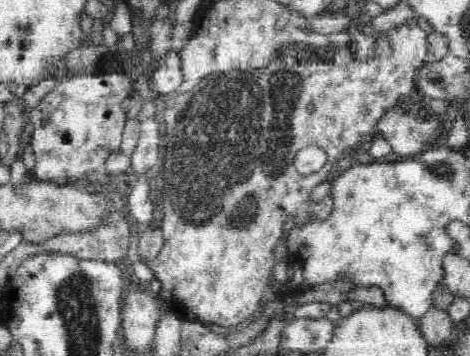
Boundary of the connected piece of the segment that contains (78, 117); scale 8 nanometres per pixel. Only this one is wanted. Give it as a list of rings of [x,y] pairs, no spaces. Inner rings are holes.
[[[113,71],[80,72],[71,79],[63,77],[55,89],[32,108],[30,142],[37,179],[68,183],[81,176],[96,178],[106,174],[105,161],[121,149],[121,135],[127,121],[121,105],[134,92],[133,77],[133,74]]]

